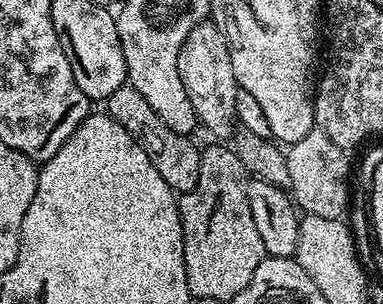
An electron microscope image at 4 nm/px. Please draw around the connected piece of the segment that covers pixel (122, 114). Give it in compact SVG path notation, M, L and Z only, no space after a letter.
M127 83L118 87L118 91L114 91L114 95L108 97L106 112L122 127L126 127L126 131L130 131L130 135L140 144L142 151L146 151L146 155L150 155L150 163L154 163L158 175L162 175L162 179L166 179L166 183L172 188L173 193L183 195L194 191L194 187L198 183L201 146L195 145L191 136L178 131L170 131L170 127L166 127L166 123L162 123L162 119L158 119L158 114L150 107L150 103L146 103L146 99L142 99L139 91Z

